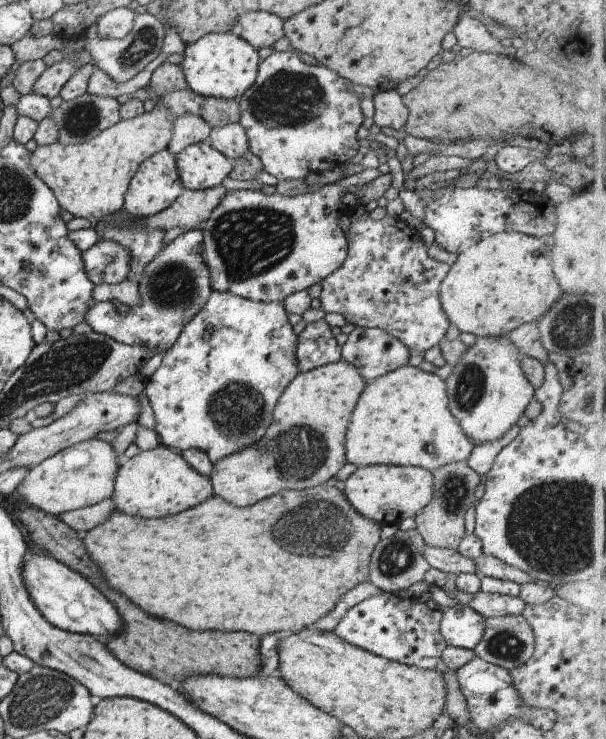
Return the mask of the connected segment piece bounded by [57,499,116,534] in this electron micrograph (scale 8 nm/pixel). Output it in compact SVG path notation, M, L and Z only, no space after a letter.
M112 499L104 500L99 504L71 511L57 518L78 534L86 534L92 528L103 524L111 517L115 504Z

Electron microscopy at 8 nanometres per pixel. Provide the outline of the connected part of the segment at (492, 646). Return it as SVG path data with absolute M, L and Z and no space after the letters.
M522 615L488 617L475 657L500 666L506 671L528 661L535 650L532 628Z

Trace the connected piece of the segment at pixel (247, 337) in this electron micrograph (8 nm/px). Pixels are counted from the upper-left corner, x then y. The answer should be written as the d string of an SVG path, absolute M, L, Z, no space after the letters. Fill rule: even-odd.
M212 292L204 307L184 326L174 345L164 353L164 359L160 368L144 383L146 396L156 415L155 433L159 437L161 445L174 449L176 452L184 452L196 448L204 452L214 464L229 455L246 449L252 444L258 443L264 437L264 434L272 425L273 411L282 392L300 373L295 356L298 338L294 334L293 327L288 322L288 318L286 318L287 315L288 313L282 303L247 300L240 296L232 295L230 292Z

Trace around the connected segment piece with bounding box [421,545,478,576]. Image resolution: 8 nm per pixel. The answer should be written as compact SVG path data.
M426 545L421 556L428 562L431 568L438 569L444 573L453 572L457 576L460 573L478 574L473 560L464 557L456 549L428 547Z

